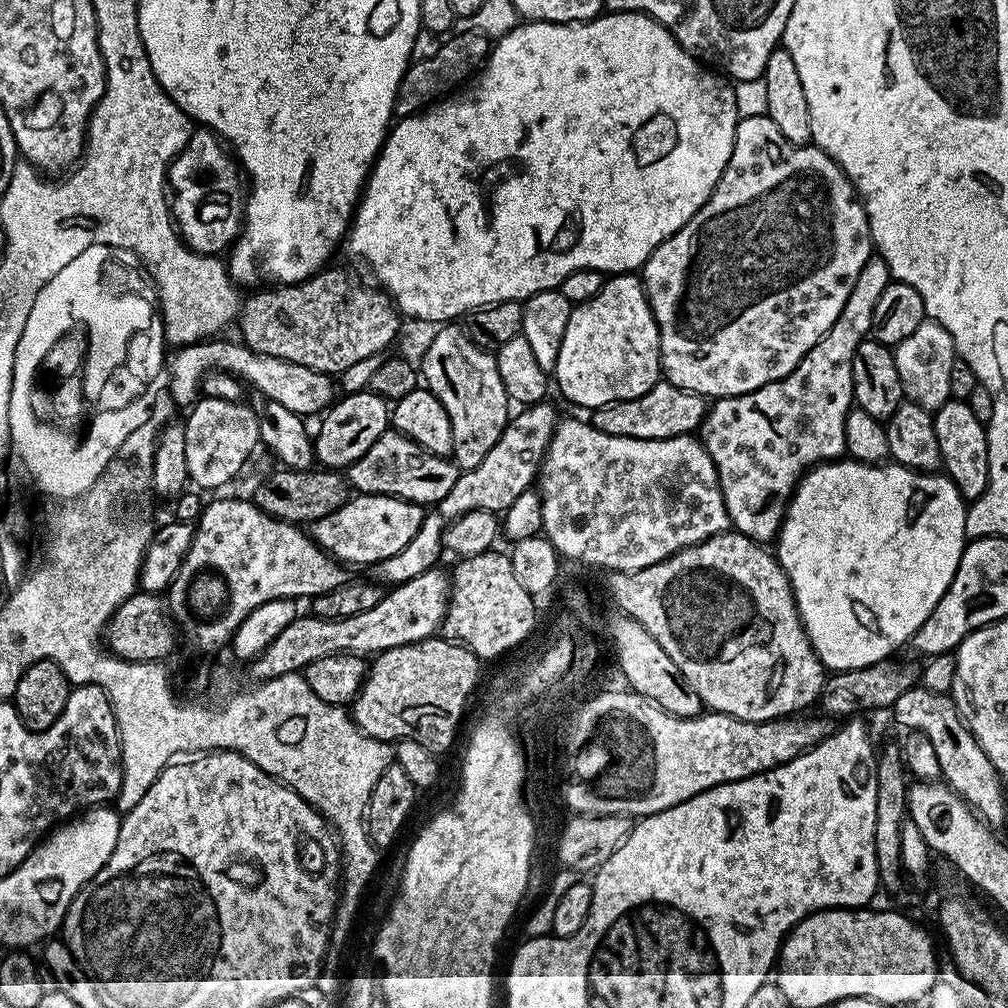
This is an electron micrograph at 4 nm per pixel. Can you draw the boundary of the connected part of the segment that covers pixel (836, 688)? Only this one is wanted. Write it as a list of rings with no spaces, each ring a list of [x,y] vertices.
[[[889,658],[886,660],[879,660],[877,664],[871,664],[870,666],[862,666],[861,668],[855,668],[854,670],[846,670],[845,672],[832,672],[831,675],[827,677],[824,681],[824,688],[820,691],[820,698],[818,701],[818,708],[821,713],[825,717],[828,718],[837,718],[836,716],[844,716],[843,718],[852,718],[855,717],[857,714],[864,714],[860,712],[872,712],[875,708],[884,708],[884,710],[891,709],[892,705],[898,702],[898,698],[902,698],[902,694],[906,694],[906,690],[910,690],[911,688],[917,687],[921,683],[922,680],[922,668],[921,665],[918,663],[916,664],[899,664],[896,661],[896,658]]]

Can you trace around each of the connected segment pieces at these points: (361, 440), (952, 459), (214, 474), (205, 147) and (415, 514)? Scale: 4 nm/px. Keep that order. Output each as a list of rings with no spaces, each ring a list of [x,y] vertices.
[[[370,391],[349,392],[340,397],[323,413],[324,421],[314,432],[315,459],[328,470],[346,470],[378,442],[382,433],[390,428],[390,404]]]
[[[950,398],[941,408],[936,409],[932,418],[934,434],[938,434],[938,450],[942,450],[943,471],[968,502],[977,500],[983,494],[990,478],[988,430],[982,416],[980,420],[972,406],[967,400]]]
[[[216,397],[197,399],[190,411],[183,421],[188,479],[200,490],[220,488],[243,470],[248,455],[258,447],[256,414],[247,403]]]
[[[203,126],[197,127],[193,131],[187,146],[172,159],[172,165],[168,167],[166,184],[172,195],[170,211],[173,221],[180,233],[181,240],[189,248],[201,252],[203,256],[215,256],[236,243],[236,237],[239,236],[244,222],[246,184],[242,179],[242,169],[235,155],[225,147],[216,133]]]
[[[353,495],[334,514],[318,518],[311,525],[310,535],[333,560],[345,565],[369,564],[375,566],[380,561],[398,554],[422,526],[426,508],[397,496]]]

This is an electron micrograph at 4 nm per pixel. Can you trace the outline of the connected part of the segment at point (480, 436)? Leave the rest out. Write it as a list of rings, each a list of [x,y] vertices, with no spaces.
[[[448,322],[436,332],[436,337],[428,344],[424,352],[424,361],[419,361],[418,368],[422,373],[423,383],[435,394],[440,402],[446,406],[446,412],[450,414],[450,430],[454,430],[454,446],[451,459],[455,460],[457,468],[473,468],[490,454],[494,442],[508,427],[510,419],[510,401],[506,390],[502,386],[502,374],[498,374],[495,355],[487,348],[480,348],[469,338],[459,323]]]

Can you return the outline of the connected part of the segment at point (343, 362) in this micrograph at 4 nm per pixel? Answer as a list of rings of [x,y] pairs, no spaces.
[[[325,267],[299,284],[286,284],[268,290],[272,292],[253,291],[256,293],[240,305],[238,325],[242,343],[252,352],[263,356],[298,362],[298,366],[310,366],[310,370],[329,374],[345,372],[354,366],[354,362],[362,362],[362,358],[381,355],[385,351],[383,348],[390,347],[392,339],[400,332],[401,313],[383,287],[363,284],[346,269],[332,267]]]

